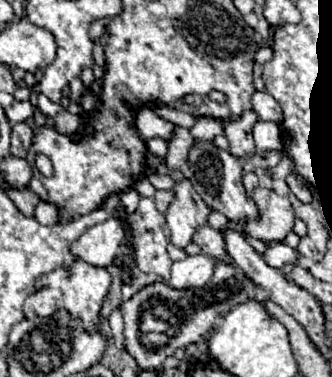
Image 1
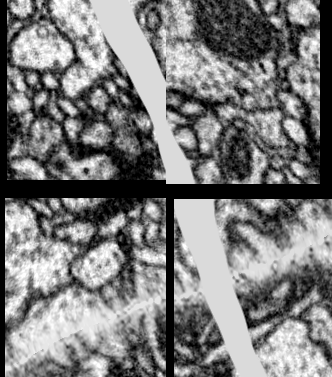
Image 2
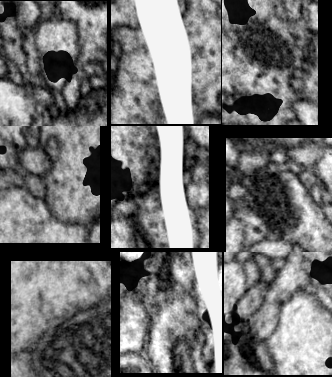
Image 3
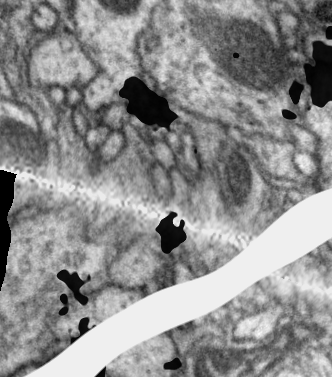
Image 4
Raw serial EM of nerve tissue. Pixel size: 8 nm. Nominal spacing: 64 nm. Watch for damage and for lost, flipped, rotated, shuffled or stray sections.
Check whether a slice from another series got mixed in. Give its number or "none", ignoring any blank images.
none

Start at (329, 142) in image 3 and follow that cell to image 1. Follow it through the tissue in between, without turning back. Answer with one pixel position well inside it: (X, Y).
(266, 108)

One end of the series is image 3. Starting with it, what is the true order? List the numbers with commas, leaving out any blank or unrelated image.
3, 1, 2, 4

